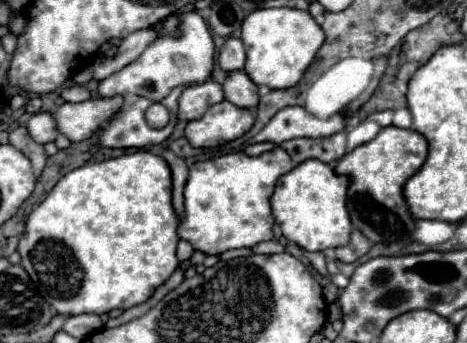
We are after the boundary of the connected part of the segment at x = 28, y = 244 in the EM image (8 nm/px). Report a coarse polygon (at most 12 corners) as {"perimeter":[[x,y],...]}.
{"perimeter":[[168,163],[66,173],[22,267],[60,315],[144,303],[178,267]]}

